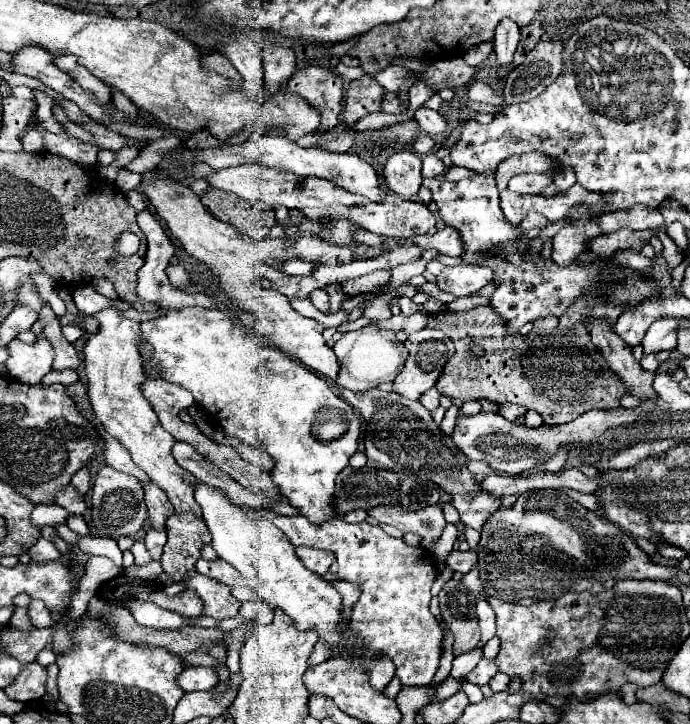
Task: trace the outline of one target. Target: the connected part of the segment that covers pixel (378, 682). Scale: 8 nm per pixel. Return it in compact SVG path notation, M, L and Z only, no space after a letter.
M386 658L370 664L370 684L376 690L384 690L384 686L394 678L394 664Z

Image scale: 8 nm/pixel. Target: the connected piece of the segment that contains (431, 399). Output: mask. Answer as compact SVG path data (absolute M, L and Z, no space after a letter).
M432 388L432 390L428 390L428 392L420 398L420 404L422 404L426 410L434 412L434 410L440 406L440 404L438 404L438 398L440 398L438 390L436 390L436 388Z

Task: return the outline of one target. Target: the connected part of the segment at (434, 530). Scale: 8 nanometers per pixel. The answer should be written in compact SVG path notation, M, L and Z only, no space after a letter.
M378 506L368 510L370 516L374 516L378 522L396 526L402 532L414 532L422 538L420 546L428 548L428 552L432 552L434 544L438 542L446 520L442 514L442 508L436 506L428 506L422 508L420 512L408 512L404 508L394 508L394 506Z

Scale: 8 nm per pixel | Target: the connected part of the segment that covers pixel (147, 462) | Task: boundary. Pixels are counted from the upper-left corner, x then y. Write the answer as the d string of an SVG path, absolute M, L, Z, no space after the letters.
M108 306L94 314L100 322L96 334L92 334L84 348L84 372L88 376L88 396L90 404L98 416L98 420L106 426L106 430L122 442L122 446L130 452L132 460L168 494L172 506L180 512L194 512L200 516L200 506L194 500L194 476L184 474L182 468L170 454L170 448L176 444L174 436L166 432L150 404L142 398L138 386L144 380L144 370L140 364L140 322L124 316L122 310Z

